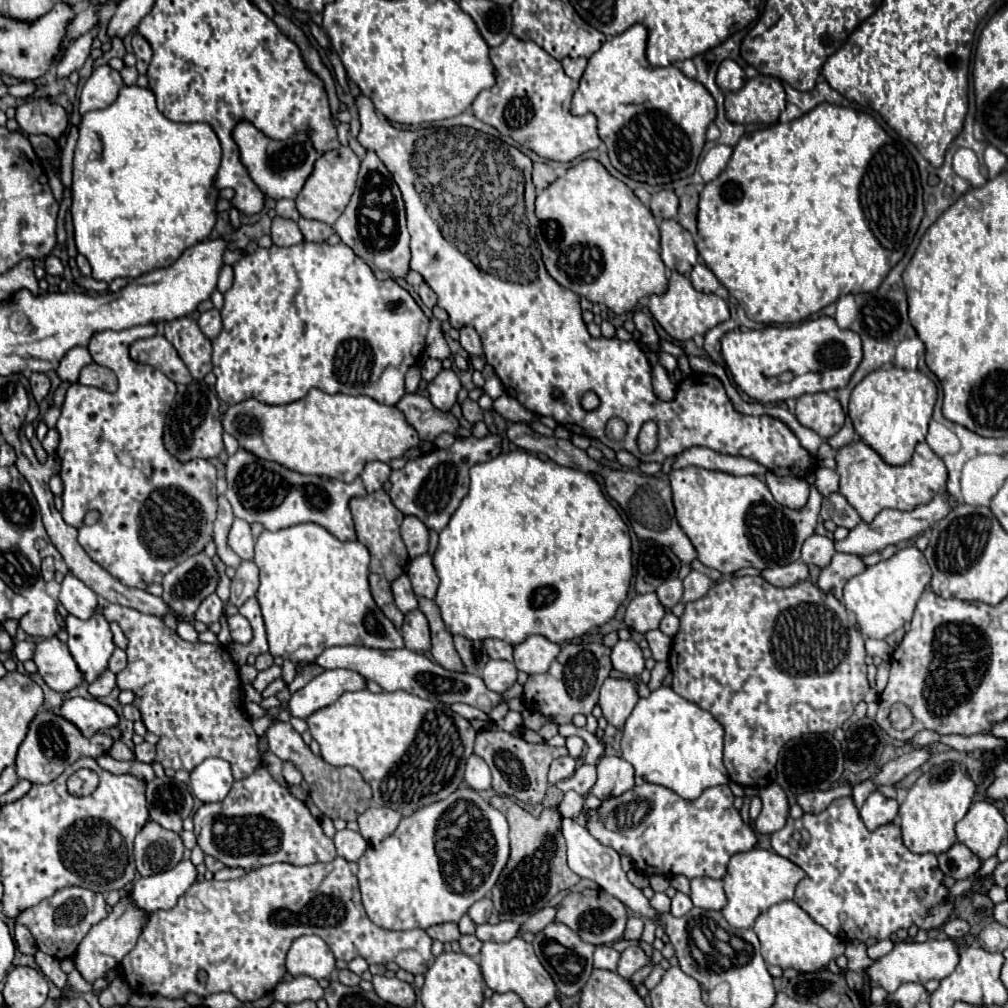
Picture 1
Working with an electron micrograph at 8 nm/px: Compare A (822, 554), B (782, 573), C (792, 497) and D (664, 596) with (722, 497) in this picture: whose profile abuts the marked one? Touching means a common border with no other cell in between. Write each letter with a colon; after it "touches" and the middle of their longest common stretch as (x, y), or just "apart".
A: touches (802, 544)
B: touches (780, 564)
C: touches (787, 506)
D: apart

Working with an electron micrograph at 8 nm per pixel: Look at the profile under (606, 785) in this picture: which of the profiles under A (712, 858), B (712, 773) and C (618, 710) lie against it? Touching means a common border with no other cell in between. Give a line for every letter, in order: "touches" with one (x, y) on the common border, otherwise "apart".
A: touches (619, 794)
B: touches (628, 762)
C: apart

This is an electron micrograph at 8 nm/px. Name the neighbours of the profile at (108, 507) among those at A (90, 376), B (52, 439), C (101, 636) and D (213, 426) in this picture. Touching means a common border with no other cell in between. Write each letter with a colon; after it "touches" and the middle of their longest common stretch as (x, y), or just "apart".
A: touches (99, 388)
B: touches (58, 439)
C: apart
D: touches (166, 448)

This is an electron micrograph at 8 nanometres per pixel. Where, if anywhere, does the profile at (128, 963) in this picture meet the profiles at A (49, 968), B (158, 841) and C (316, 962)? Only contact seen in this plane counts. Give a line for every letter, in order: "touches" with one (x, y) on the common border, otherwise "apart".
A: apart
B: apart
C: touches (308, 934)

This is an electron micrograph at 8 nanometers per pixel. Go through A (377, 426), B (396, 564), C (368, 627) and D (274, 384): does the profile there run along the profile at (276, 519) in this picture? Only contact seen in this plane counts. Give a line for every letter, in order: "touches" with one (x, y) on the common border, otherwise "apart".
A: touches (296, 470)
B: touches (351, 512)
C: touches (312, 522)
D: apart

